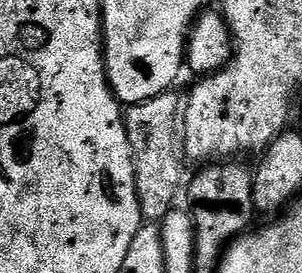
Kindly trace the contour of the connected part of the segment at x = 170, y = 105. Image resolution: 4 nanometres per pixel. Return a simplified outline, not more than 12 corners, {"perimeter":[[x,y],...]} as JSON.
{"perimeter":[[176,91],[123,112],[141,215],[183,188]]}

